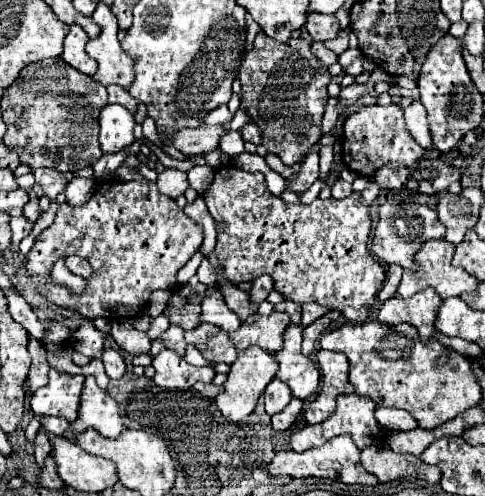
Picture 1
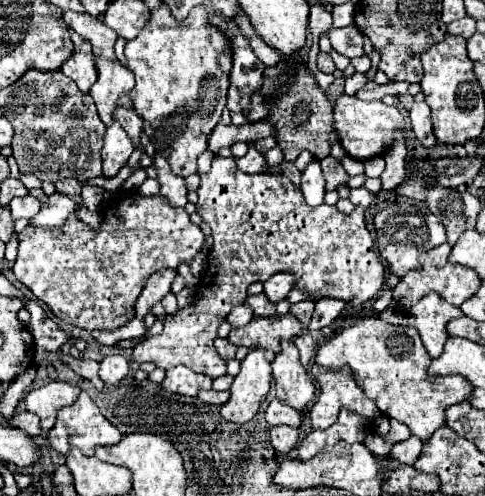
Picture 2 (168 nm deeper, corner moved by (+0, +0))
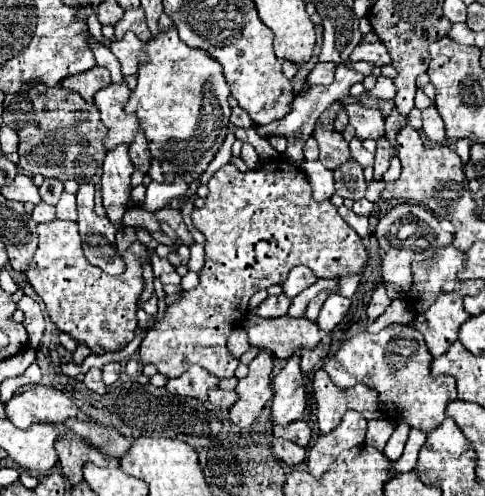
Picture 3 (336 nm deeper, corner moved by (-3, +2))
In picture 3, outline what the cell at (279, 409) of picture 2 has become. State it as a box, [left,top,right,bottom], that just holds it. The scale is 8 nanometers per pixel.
[274,420,312,448]

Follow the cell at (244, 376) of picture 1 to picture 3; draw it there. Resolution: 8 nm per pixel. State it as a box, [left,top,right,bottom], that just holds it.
[230,350,272,426]

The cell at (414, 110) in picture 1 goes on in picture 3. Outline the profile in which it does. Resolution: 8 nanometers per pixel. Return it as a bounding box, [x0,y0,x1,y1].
[422,106,446,144]

